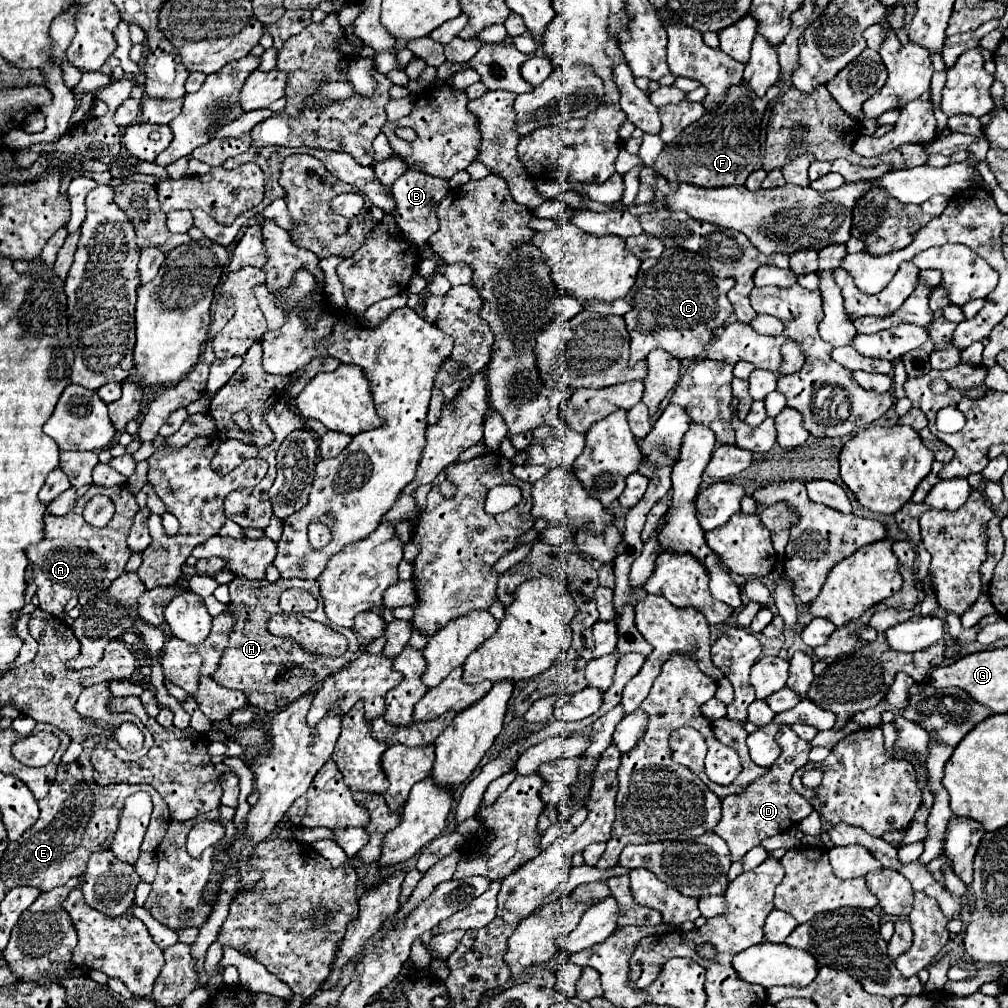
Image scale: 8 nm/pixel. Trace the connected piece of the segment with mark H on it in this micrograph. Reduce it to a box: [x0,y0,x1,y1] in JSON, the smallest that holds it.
[212,578,320,712]

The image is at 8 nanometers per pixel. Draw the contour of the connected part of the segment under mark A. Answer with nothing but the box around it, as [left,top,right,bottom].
[24,484,140,616]

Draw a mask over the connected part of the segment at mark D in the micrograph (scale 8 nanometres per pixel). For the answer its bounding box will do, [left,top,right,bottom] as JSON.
[714,726,814,860]

